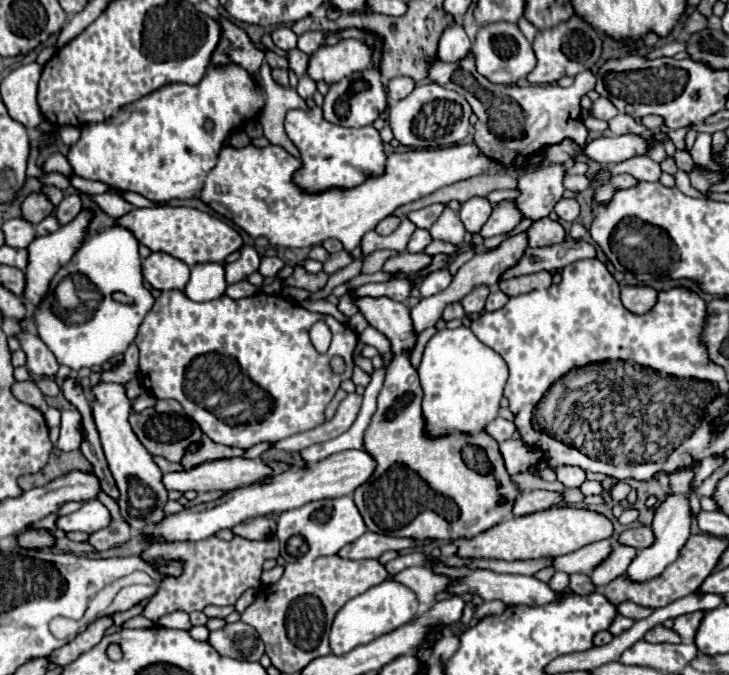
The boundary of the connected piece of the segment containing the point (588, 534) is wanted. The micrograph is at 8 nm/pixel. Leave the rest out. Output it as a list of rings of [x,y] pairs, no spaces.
[[[548,508],[528,516],[510,516],[494,528],[460,540],[458,556],[460,558],[488,558],[488,560],[532,560],[532,558],[556,558],[576,552],[592,542],[606,540],[612,536],[612,524],[606,516],[580,510],[580,508]]]

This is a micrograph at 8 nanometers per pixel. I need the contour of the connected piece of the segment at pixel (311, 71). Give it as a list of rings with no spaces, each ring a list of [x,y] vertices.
[[[340,40],[336,46],[320,46],[308,60],[308,70],[306,74],[314,80],[320,82],[324,80],[328,86],[334,82],[340,82],[342,78],[350,76],[357,71],[364,71],[370,66],[370,50],[366,44],[358,40]]]

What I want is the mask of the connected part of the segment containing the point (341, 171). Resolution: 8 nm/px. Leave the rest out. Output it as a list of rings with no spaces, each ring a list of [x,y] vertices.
[[[316,106],[312,110],[290,110],[286,114],[286,132],[290,140],[300,150],[302,168],[296,172],[294,182],[306,192],[322,192],[330,186],[352,188],[358,186],[366,176],[378,176],[384,172],[386,154],[382,150],[382,140],[374,126],[364,128],[344,128],[330,124],[322,118],[322,110]]]

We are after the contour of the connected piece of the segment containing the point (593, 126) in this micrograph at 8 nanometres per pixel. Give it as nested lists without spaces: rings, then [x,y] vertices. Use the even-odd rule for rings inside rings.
[[[581,107],[580,119],[584,122],[584,124],[586,124],[586,127],[589,130],[603,132],[608,129],[608,123],[606,121],[596,119],[585,113],[587,112],[584,111],[583,107]]]

